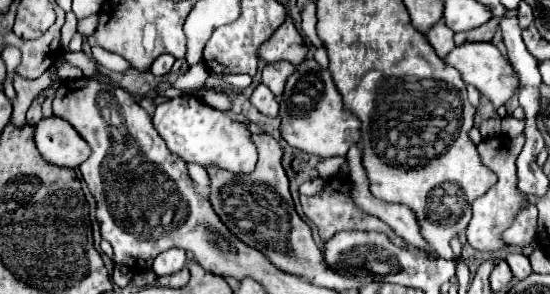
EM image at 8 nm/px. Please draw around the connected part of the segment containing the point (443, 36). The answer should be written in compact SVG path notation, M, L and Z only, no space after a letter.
M440 21L440 25L434 25L434 27L428 31L426 39L428 39L430 45L436 49L436 53L444 59L444 57L454 49L452 35L454 35L454 33L444 25L444 21Z

